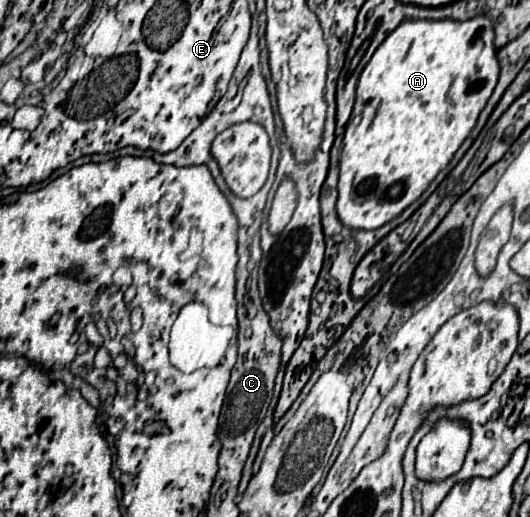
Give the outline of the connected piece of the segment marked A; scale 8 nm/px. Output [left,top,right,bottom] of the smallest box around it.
[337,16,499,230]

